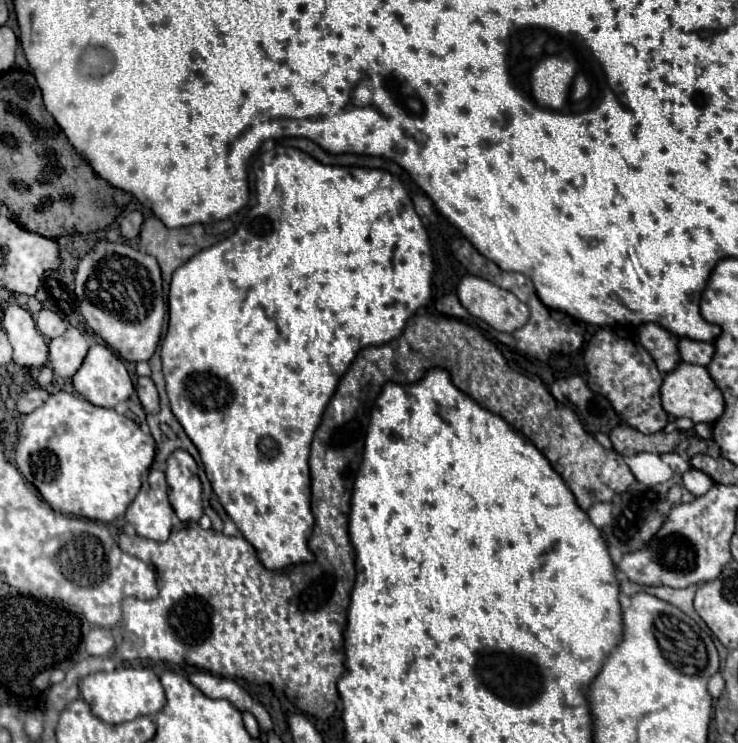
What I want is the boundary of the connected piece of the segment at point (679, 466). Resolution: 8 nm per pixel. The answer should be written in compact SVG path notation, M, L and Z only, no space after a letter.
M665 453L665 455L661 455L661 459L663 459L677 475L683 475L685 471L691 469L689 459L687 459L687 457L681 457L681 455L677 455L677 453Z

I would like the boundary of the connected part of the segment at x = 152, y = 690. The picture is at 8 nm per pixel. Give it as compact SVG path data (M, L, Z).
M119 667L111 673L93 673L87 675L81 685L81 695L83 699L91 705L91 711L103 719L105 723L123 723L123 721L133 721L135 717L141 715L151 715L163 709L165 705L165 689L153 669L135 669L135 667Z

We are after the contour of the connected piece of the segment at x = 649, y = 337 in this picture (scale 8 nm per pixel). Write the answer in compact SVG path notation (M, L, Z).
M645 323L639 327L639 341L651 353L663 375L673 371L681 363L679 349L677 349L679 337L671 335L667 329L655 323Z

